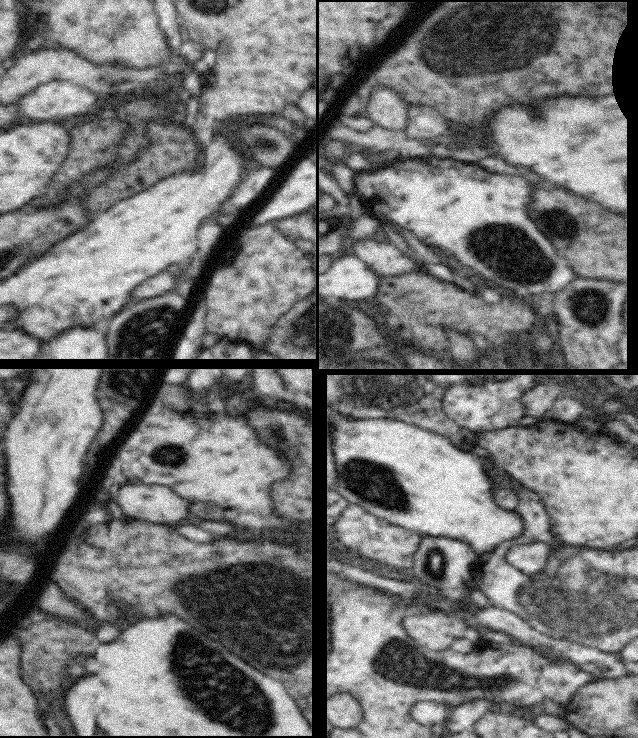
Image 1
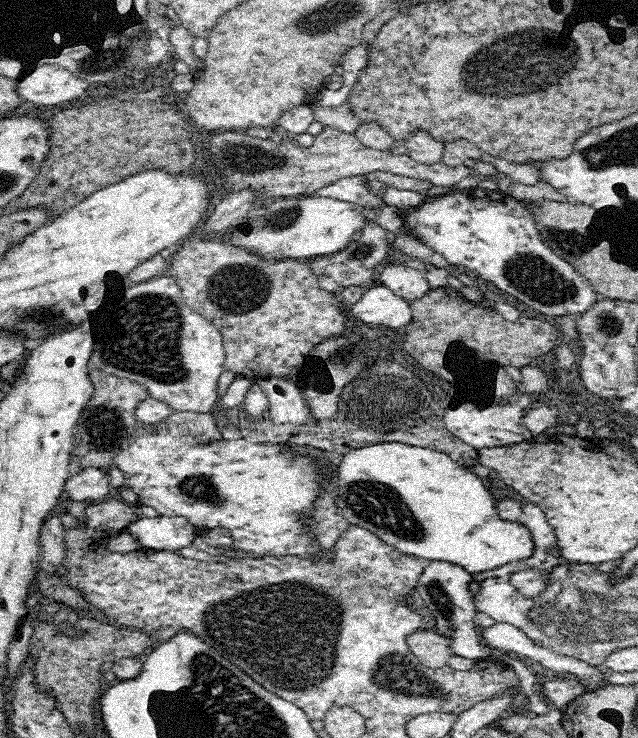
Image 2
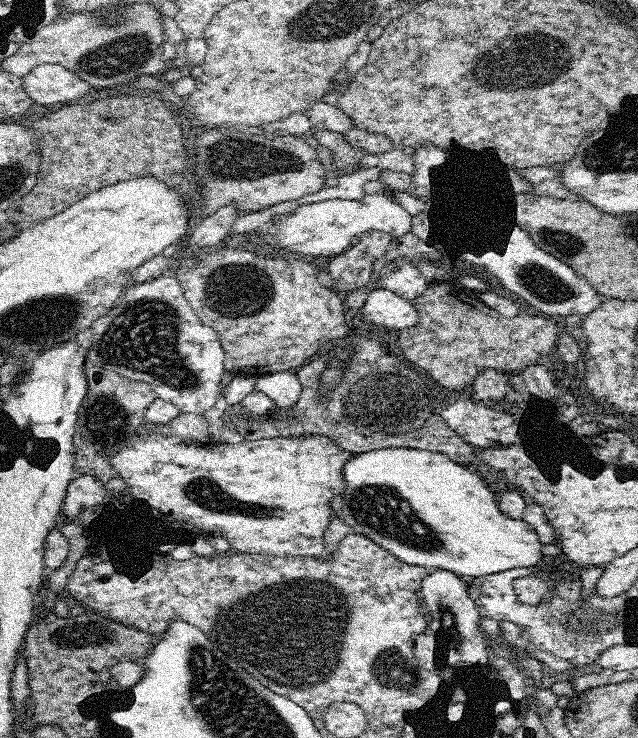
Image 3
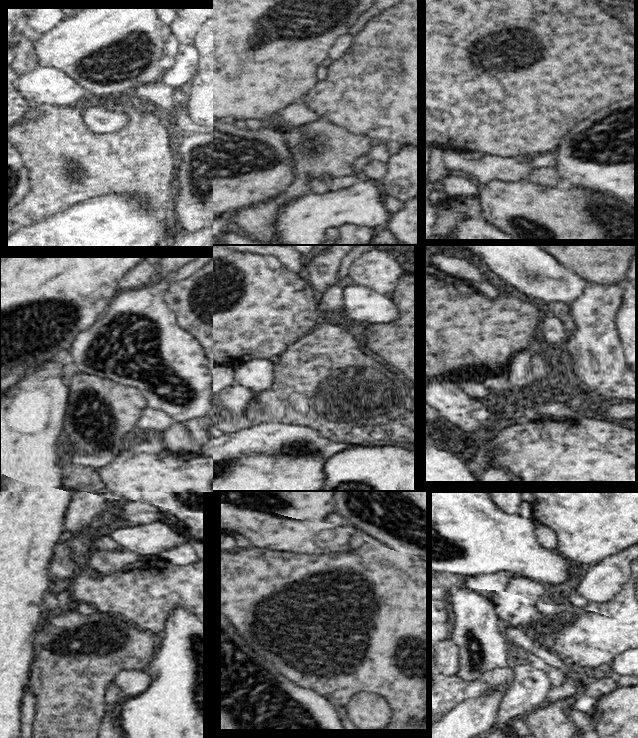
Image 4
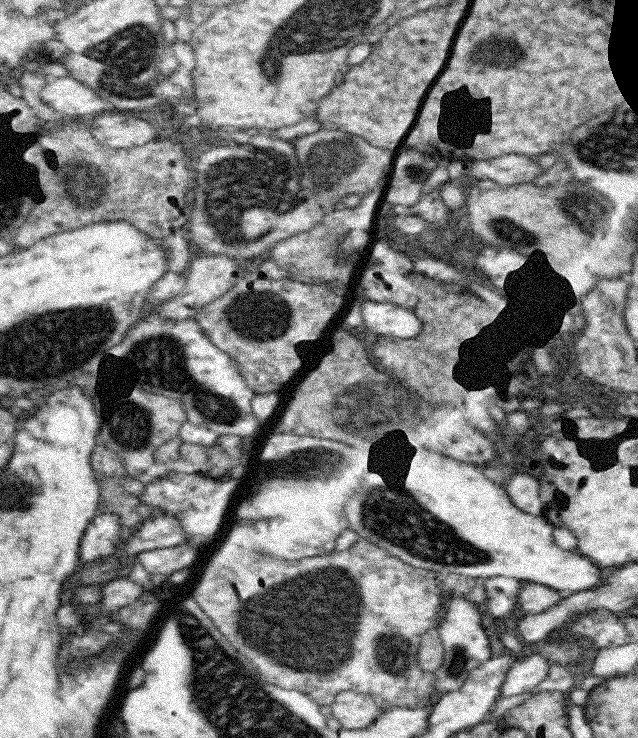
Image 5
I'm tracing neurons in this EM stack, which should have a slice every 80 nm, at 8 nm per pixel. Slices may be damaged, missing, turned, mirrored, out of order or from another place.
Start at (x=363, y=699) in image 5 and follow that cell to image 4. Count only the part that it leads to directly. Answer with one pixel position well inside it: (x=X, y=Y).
(x=369, y=711)

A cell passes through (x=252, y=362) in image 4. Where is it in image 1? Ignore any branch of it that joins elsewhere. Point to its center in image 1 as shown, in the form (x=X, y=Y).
(x=414, y=477)

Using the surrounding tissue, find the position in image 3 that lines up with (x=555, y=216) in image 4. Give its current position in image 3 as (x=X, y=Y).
(x=575, y=228)

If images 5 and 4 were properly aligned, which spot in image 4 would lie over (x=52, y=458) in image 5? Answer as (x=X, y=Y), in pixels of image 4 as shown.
(x=18, y=444)

